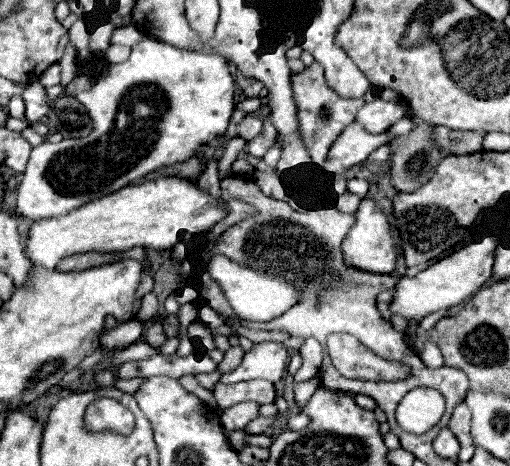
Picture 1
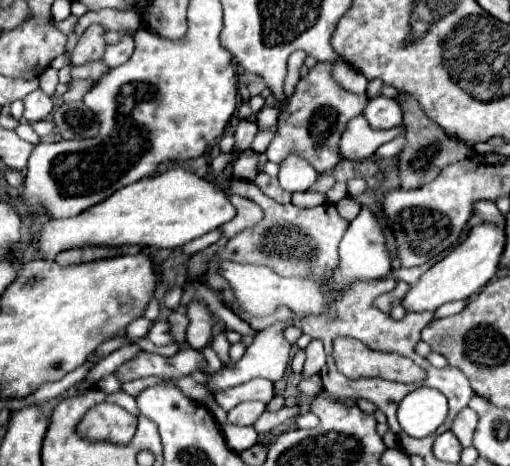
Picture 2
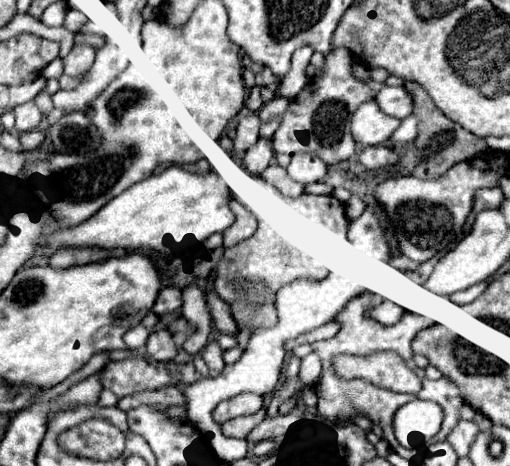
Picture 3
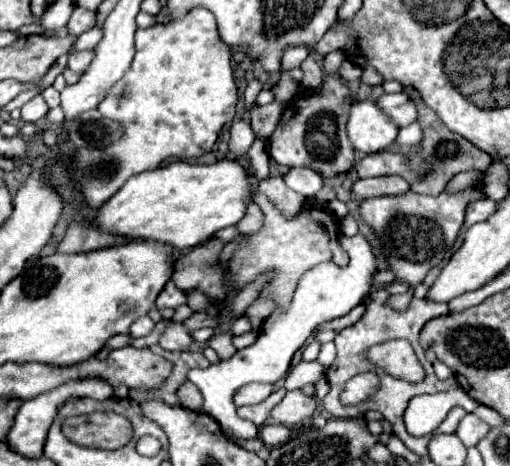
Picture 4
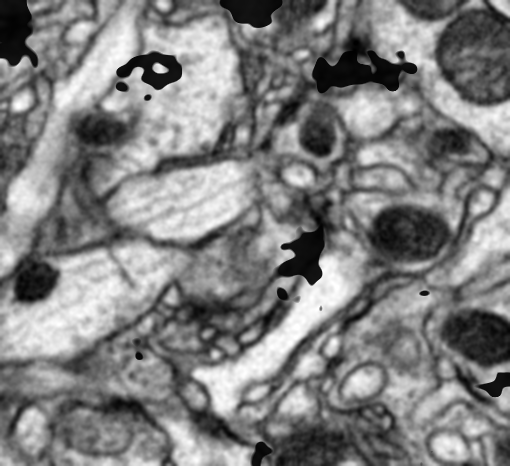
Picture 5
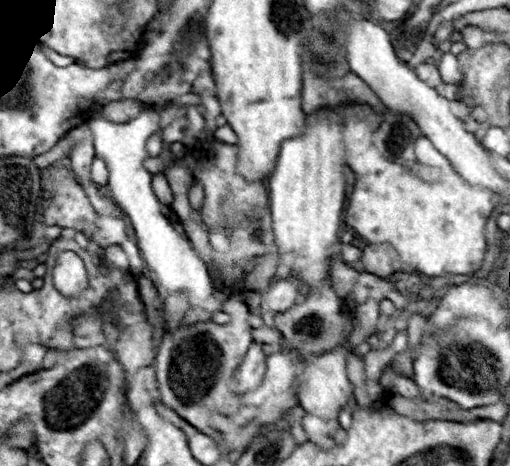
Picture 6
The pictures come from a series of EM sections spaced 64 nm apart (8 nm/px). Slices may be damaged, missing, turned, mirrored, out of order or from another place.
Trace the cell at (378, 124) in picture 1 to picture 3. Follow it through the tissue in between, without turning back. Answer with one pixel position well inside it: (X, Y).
(396, 101)

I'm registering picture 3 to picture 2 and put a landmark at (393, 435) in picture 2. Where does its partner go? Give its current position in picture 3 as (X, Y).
(386, 444)

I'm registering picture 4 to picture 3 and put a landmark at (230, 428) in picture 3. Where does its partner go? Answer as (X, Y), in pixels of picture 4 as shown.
(243, 411)

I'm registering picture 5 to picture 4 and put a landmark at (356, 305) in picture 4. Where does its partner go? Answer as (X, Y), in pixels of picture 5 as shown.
(360, 297)

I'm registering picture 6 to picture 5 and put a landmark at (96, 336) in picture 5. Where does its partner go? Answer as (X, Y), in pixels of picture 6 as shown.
(215, 50)

